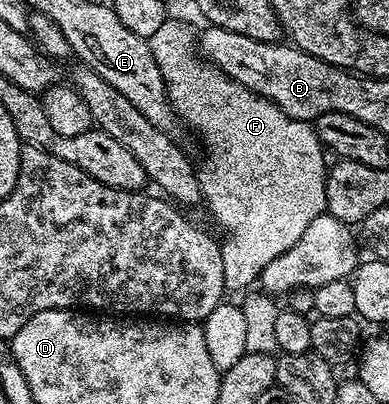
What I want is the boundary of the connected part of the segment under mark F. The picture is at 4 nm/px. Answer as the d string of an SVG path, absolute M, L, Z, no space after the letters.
M167 20L148 41L166 81L166 96L175 115L198 133L206 149L206 159L197 176L204 206L214 213L215 220L230 237L221 243L224 284L227 291L245 291L259 281L266 265L296 244L312 220L326 213L328 161L323 144L311 123L288 116L275 102L244 88L244 84L232 81L220 67L203 60L196 49L196 30L194 34L188 23Z

